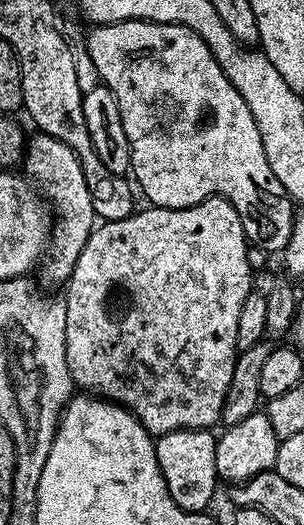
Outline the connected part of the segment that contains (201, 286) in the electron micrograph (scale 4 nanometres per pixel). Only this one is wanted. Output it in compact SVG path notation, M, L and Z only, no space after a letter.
M210 196L200 204L188 208L156 208L140 207L132 212L129 218L109 220L100 223L85 242L85 250L81 250L81 258L77 258L77 266L65 285L65 297L68 310L65 323L65 354L68 356L69 374L76 389L95 398L112 401L128 408L145 426L152 437L158 438L173 430L182 428L210 429L211 424L219 424L225 394L233 382L233 370L241 351L237 340L237 322L241 319L241 306L245 306L245 298L253 291L253 269L249 266L247 250L247 232L245 221L237 214L237 210L223 196Z

